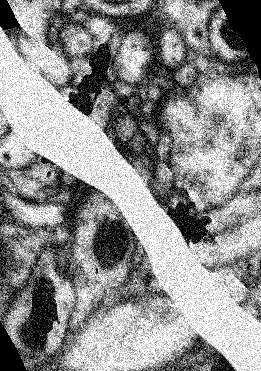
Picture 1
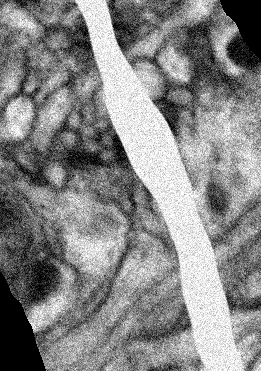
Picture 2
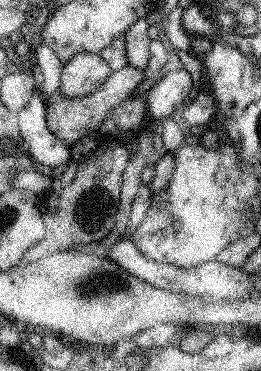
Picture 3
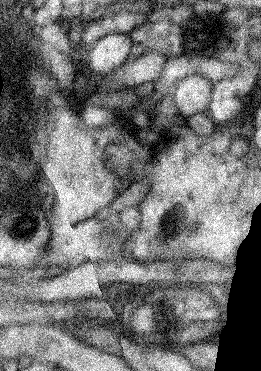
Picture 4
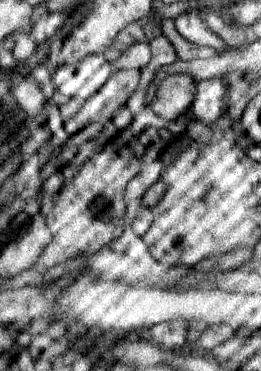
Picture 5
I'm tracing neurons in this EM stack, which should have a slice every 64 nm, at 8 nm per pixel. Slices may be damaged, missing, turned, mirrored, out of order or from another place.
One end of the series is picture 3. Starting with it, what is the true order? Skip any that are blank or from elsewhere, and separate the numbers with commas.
3, 1, 5, 2, 4

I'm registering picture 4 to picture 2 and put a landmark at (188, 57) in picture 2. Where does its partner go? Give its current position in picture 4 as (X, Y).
(237, 103)

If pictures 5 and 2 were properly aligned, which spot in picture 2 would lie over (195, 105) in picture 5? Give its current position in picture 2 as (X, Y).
(166, 78)

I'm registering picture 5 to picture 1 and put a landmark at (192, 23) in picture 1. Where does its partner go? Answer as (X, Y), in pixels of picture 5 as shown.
(234, 93)

